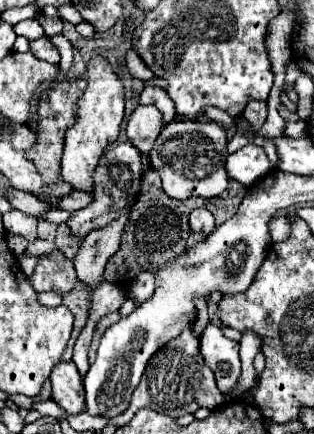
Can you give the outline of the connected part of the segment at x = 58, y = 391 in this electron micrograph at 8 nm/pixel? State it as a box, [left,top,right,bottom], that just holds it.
[52,363,84,413]

